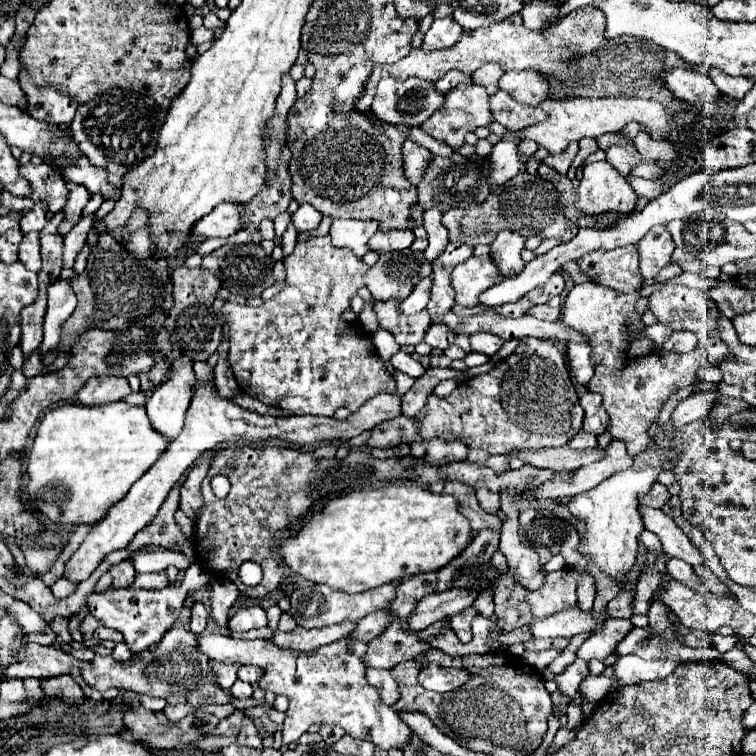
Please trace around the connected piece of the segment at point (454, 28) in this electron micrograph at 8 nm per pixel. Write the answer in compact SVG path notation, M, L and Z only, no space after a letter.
M453 17L435 19L431 29L425 33L423 49L425 51L449 49L449 47L453 47L461 39L461 35L463 35L463 27Z

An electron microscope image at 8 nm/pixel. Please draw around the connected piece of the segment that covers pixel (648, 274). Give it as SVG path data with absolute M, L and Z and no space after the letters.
M665 225L651 227L651 231L647 231L647 235L637 245L639 245L639 271L645 279L655 277L665 265L669 265L675 249L675 243Z

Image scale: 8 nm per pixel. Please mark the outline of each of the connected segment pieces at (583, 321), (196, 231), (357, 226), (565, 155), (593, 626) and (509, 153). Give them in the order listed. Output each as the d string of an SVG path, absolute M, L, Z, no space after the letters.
M581 283L569 291L561 313L563 323L579 331L591 345L595 375L589 381L587 391L603 395L603 407L609 413L607 433L617 441L625 441L631 457L639 455L651 445L647 429L651 423L655 423L667 397L693 383L701 367L717 365L731 353L727 343L721 339L715 339L715 343L697 345L689 353L675 353L663 345L655 345L651 339L647 339L645 325L635 311L635 303L639 299L639 291L623 295L603 285Z
M219 203L205 219L191 227L191 237L229 237L241 227L241 207Z
M333 219L331 223L331 239L335 247L351 249L357 257L363 257L367 249L367 241L377 231L375 221L359 221L359 219Z
M569 143L569 147L567 147L563 153L549 155L549 157L543 159L543 163L549 165L549 167L553 167L553 169L559 171L559 173L567 173L567 169L571 167L571 163L573 163L573 159L575 159L575 155L577 155L577 149L579 149L577 143Z
M571 607L563 613L555 613L545 619L535 619L531 623L531 633L533 637L575 637L577 633L585 631L599 631L601 625L593 621L591 613L583 613L579 607Z
M505 137L505 139L507 141L497 143L493 147L493 153L489 157L489 161L493 165L491 179L495 185L501 185L501 183L509 181L511 177L515 177L517 173L525 171L525 163L519 163L519 155L517 155L519 139L515 139L515 137Z

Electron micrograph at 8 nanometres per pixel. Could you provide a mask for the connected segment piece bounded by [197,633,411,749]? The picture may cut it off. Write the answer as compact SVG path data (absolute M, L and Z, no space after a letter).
M215 633L199 635L197 647L211 661L263 667L265 675L259 679L259 687L287 695L289 699L289 709L283 723L283 745L297 741L303 733L309 731L311 725L321 723L339 725L345 729L345 733L357 739L369 739L381 749L401 749L411 737L411 729L401 721L399 713L393 707L383 705L379 693L375 693L375 687L367 685L365 665L361 661L367 651L367 643L339 639L331 645L319 647L317 651L299 653L281 649L267 639L243 641L231 635Z

